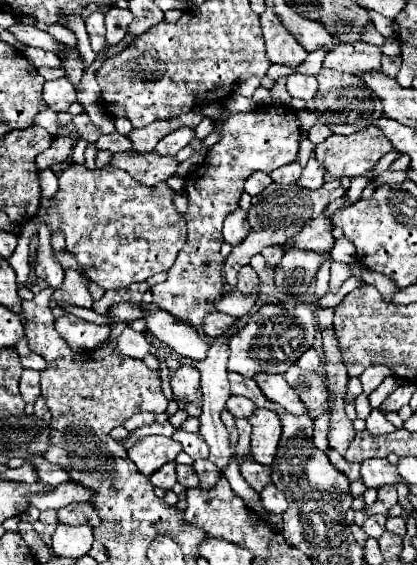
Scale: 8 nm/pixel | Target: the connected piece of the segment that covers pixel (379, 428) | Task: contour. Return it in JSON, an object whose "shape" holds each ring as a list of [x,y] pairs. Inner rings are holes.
{"shape":[[[372,409],[372,413],[366,419],[366,429],[372,435],[384,435],[384,433],[392,433],[396,431],[396,427],[384,417],[384,413],[380,409]]]}

